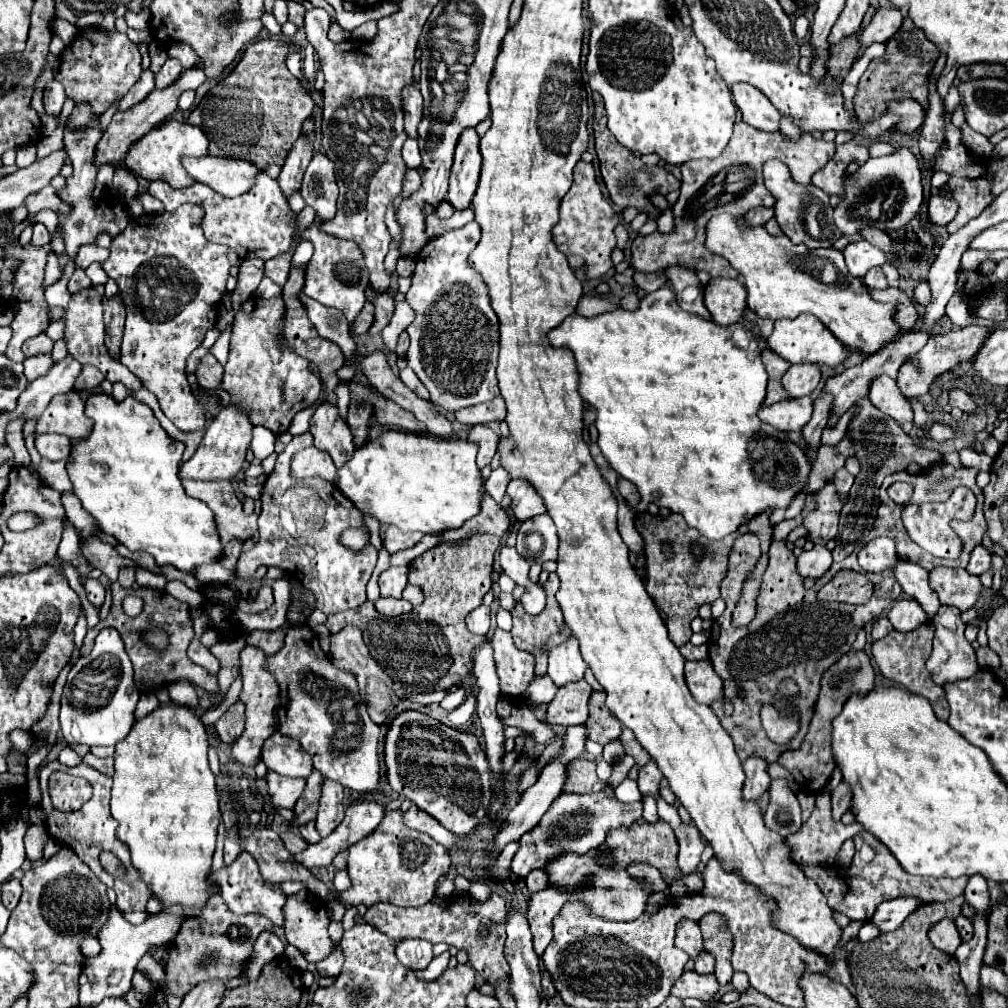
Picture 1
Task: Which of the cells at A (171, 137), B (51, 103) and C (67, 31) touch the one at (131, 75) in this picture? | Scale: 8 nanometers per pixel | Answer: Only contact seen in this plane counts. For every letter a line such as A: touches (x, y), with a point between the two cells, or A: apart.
A: apart
B: touches (62, 86)
C: touches (74, 40)

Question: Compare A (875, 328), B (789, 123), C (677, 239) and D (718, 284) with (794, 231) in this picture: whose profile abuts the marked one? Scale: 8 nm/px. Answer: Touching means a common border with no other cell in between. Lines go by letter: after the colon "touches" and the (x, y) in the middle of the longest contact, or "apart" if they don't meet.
A: touches (804, 243)
B: apart
C: touches (789, 171)
D: apart

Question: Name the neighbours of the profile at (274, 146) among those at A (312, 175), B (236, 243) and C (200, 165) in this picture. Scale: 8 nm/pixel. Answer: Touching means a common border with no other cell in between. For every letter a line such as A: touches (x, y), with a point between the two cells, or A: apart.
A: apart
B: touches (268, 174)
C: touches (236, 158)

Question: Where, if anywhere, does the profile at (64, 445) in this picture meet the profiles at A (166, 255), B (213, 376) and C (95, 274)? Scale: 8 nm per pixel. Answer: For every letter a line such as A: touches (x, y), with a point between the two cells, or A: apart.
A: apart
B: apart
C: apart

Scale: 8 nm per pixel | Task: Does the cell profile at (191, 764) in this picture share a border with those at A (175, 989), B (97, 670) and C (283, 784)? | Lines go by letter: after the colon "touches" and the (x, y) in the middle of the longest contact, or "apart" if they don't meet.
A: touches (201, 909)
B: touches (127, 734)
C: apart

